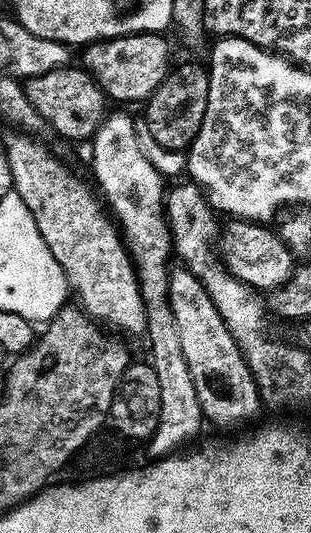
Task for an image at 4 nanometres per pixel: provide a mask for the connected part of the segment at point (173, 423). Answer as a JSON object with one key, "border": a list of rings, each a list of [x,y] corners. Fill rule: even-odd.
{"border":[[[110,111],[106,115],[92,138],[91,147],[93,176],[105,194],[104,203],[119,225],[137,270],[137,283],[141,285],[141,297],[145,303],[149,348],[153,351],[151,363],[155,374],[159,374],[159,426],[157,433],[149,437],[147,447],[150,457],[172,456],[174,452],[182,451],[188,445],[185,444],[188,440],[196,438],[197,431],[203,425],[203,417],[199,398],[195,394],[195,382],[191,378],[191,370],[187,368],[187,358],[183,358],[179,330],[169,305],[169,256],[171,260],[175,249],[173,233],[169,230],[169,222],[163,211],[167,184],[161,171],[149,161],[141,148],[134,117],[129,117],[125,112]],[[145,248],[157,248],[157,256],[153,252],[145,253]]]}

